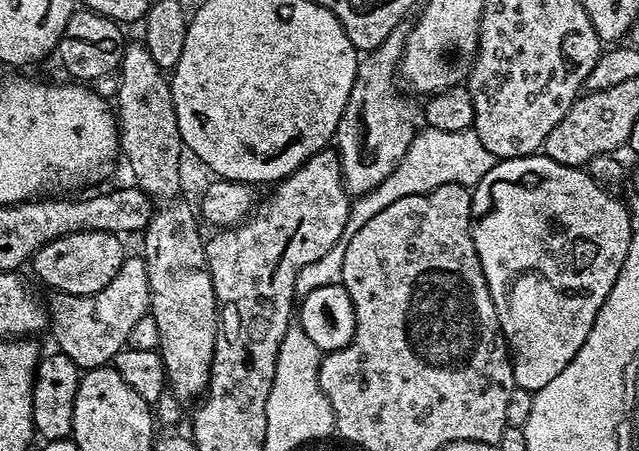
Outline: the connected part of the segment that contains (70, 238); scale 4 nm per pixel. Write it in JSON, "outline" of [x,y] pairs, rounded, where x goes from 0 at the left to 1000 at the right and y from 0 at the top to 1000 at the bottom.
{"outline":[[[122,512],[72,539],[50,565],[47,592],[83,645],[97,652],[141,652],[160,647],[185,603],[197,570],[186,525],[169,512]]]}

